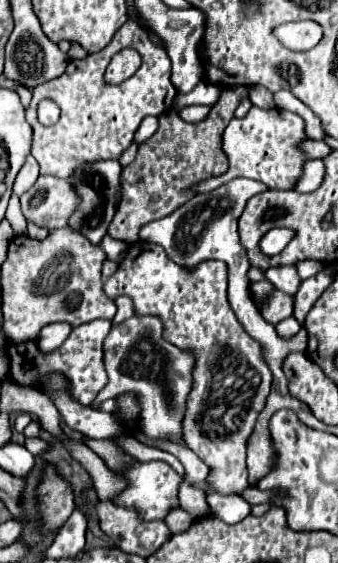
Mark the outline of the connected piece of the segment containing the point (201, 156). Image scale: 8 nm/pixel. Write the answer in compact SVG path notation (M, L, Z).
M244 86L224 88L220 100L214 104L208 118L196 124L184 122L174 108L168 110L168 114L160 116L160 128L156 130L154 138L144 142L138 150L136 160L122 170L124 196L108 230L112 238L128 244L136 242L138 232L146 222L172 214L178 206L196 196L192 188L198 182L208 180L212 176L222 176L228 170L228 158L220 148L220 140L226 124L234 118L238 100L242 100L244 96L248 96L248 88Z

